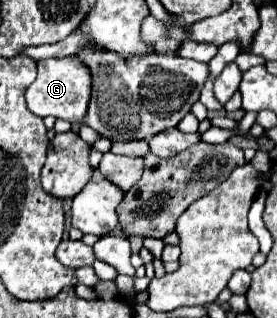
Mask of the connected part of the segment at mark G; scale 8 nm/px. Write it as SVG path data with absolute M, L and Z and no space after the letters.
M62 57L62 59L42 59L38 61L38 77L26 91L28 109L38 117L56 117L70 121L72 125L82 123L92 91L90 69L78 57Z

